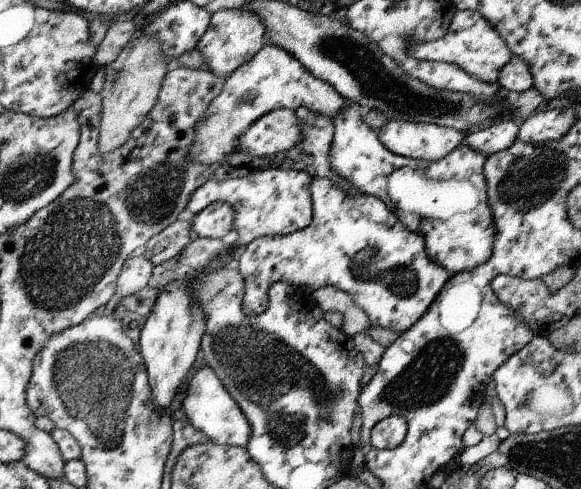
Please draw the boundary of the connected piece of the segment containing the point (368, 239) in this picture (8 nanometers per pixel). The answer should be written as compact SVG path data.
M313 178L312 201L313 223L306 229L285 236L259 237L244 247L244 253L235 266L246 281L246 315L260 315L264 311L262 299L268 285L284 281L311 292L333 286L350 293L358 307L368 315L371 327L394 329L398 333L413 328L437 300L452 273L430 259L424 238L411 232L381 199L368 194L349 194L330 178Z

